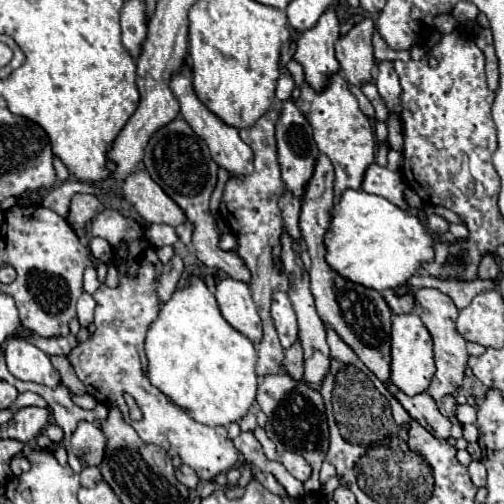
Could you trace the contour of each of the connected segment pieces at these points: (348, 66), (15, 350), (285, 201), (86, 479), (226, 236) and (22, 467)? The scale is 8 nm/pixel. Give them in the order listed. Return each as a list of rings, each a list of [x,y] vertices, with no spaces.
[[[364,18],[358,22],[344,38],[336,42],[336,58],[342,66],[342,74],[350,84],[362,86],[372,80],[372,70],[376,66],[372,54],[372,32],[374,22]]]
[[[10,338],[4,344],[4,352],[6,352],[8,370],[16,378],[40,382],[50,388],[56,388],[60,384],[60,374],[52,366],[50,358],[40,348],[26,342],[24,338]]]
[[[286,192],[280,202],[280,212],[282,212],[282,220],[284,220],[284,228],[286,232],[290,234],[290,238],[294,238],[294,242],[300,242],[302,234],[300,234],[300,228],[298,228],[298,218],[300,218],[300,202],[290,194]]]
[[[84,466],[80,472],[80,484],[82,486],[94,486],[96,482],[102,480],[102,474],[96,466]]]
[[[220,232],[220,242],[218,242],[220,250],[226,250],[226,252],[232,252],[238,248],[238,240],[234,234],[230,232]]]
[[[18,454],[18,456],[14,456],[14,458],[10,460],[10,470],[12,470],[12,474],[18,476],[18,474],[30,470],[30,462],[28,462],[22,454]]]

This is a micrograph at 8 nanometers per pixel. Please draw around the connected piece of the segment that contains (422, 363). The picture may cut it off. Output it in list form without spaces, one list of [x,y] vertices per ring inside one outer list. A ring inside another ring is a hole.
[[[416,312],[392,316],[392,382],[408,396],[420,394],[428,388],[436,372],[432,358],[432,336]]]

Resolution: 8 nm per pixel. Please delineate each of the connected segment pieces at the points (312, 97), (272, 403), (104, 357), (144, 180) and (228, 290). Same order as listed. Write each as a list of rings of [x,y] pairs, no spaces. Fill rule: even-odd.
[[[334,74],[326,90],[320,94],[314,92],[308,84],[304,84],[300,90],[300,98],[294,102],[300,108],[300,112],[308,118],[310,126],[314,128],[314,140],[320,152],[326,154],[334,164],[336,170],[334,194],[340,196],[348,188],[360,190],[362,174],[366,172],[366,166],[374,162],[376,140],[372,134],[370,120],[360,112],[354,94],[348,90],[348,82],[340,74]]]
[[[280,372],[280,374],[268,374],[260,380],[256,402],[260,404],[262,412],[268,416],[268,422],[266,422],[268,438],[276,444],[278,452],[292,450],[304,456],[304,460],[312,466],[312,474],[304,482],[304,490],[308,494],[318,492],[320,464],[328,452],[328,422],[326,422],[326,412],[324,412],[324,402],[320,392],[306,386],[304,380],[294,380],[290,378],[290,374]]]
[[[104,210],[92,220],[90,234],[104,238],[114,250],[124,242],[128,246],[128,270],[126,274],[118,276],[118,284],[114,288],[100,284],[100,288],[92,294],[92,298],[96,300],[94,338],[88,342],[78,342],[76,348],[72,348],[72,352],[68,354],[70,364],[74,366],[82,384],[86,386],[86,392],[102,404],[116,404],[124,414],[124,420],[138,432],[138,436],[144,442],[162,446],[164,450],[172,448],[172,458],[180,456],[182,464],[190,466],[200,476],[200,480],[212,480],[220,472],[228,472],[230,468],[238,466],[238,450],[228,438],[224,426],[212,428],[192,420],[180,406],[172,404],[148,380],[140,350],[148,326],[158,318],[160,312],[156,288],[158,278],[162,274],[162,262],[158,260],[156,248],[144,232],[144,224],[130,216],[122,216],[118,210]],[[124,392],[134,396],[138,408],[142,410],[142,420],[130,420],[128,406],[124,402]]]
[[[136,170],[122,182],[124,198],[148,224],[178,226],[186,222],[180,206],[150,178],[148,172]]]
[[[230,276],[220,278],[216,284],[216,302],[230,326],[246,334],[252,342],[262,338],[262,322],[246,282],[234,280]]]

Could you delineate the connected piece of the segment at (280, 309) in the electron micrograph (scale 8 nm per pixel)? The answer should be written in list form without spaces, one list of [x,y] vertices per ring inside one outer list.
[[[276,290],[272,294],[270,312],[272,312],[272,318],[274,318],[274,326],[276,326],[280,344],[284,348],[290,348],[298,340],[298,324],[296,324],[296,314],[294,314],[294,308],[292,308],[286,292]]]

